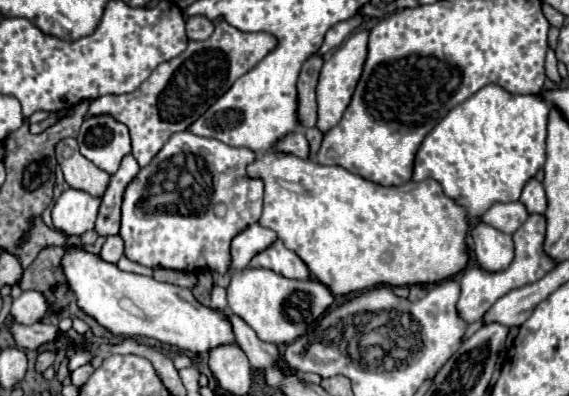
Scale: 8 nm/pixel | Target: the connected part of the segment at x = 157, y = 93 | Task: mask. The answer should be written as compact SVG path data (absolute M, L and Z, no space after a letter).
M220 21L214 33L204 41L190 41L188 49L178 57L160 63L152 75L128 95L104 95L90 103L86 117L98 117L110 113L116 121L130 129L132 155L140 167L146 167L152 157L164 147L172 133L184 131L210 107L230 85L244 73L248 73L266 53L274 51L278 39L270 33L244 33L226 21Z

